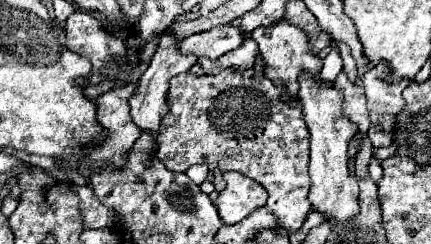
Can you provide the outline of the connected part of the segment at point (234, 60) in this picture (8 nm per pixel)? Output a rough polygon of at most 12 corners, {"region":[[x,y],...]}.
{"region":[[248,38],[218,60],[200,60],[206,74],[252,68],[258,48]]}

